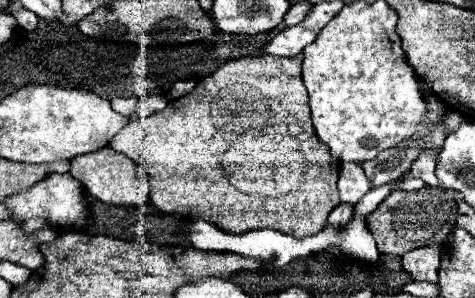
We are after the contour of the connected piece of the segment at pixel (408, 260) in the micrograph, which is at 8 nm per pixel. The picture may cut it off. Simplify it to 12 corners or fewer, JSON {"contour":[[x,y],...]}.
{"contour":[[440,246],[410,250],[402,256],[414,280],[438,282]]}

